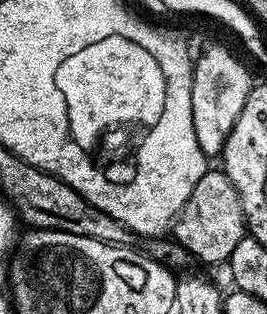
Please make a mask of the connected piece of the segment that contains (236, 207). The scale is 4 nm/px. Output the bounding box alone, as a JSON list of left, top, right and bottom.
[170,170,246,264]

